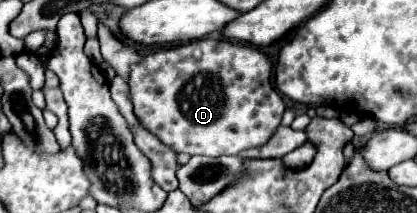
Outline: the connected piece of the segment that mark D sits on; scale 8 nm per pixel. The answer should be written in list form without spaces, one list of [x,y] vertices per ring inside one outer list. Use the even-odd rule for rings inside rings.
[[[202,38],[184,46],[160,48],[130,68],[130,100],[140,124],[176,154],[238,156],[246,148],[262,146],[280,126],[286,104],[272,84],[272,60],[252,44]]]

